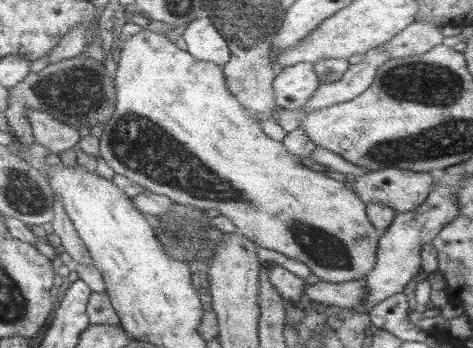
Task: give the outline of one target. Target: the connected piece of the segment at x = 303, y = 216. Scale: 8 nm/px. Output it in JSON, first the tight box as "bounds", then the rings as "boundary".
{"bounds":[99,29,380,283],"boundary":[[[148,29],[126,37],[119,45],[120,62],[118,63],[115,82],[116,105],[113,116],[103,125],[104,130],[99,137],[100,155],[106,163],[112,167],[115,173],[125,175],[133,183],[141,185],[154,193],[165,195],[173,202],[196,207],[200,210],[216,209],[220,215],[225,215],[234,223],[236,231],[253,241],[262,248],[276,251],[286,255],[288,259],[304,263],[310,272],[320,280],[328,283],[346,283],[350,280],[365,278],[374,265],[376,265],[376,253],[380,239],[380,231],[377,230],[368,219],[365,203],[348,187],[325,173],[317,172],[304,166],[296,159],[282,142],[268,136],[259,122],[248,117],[238,100],[228,91],[225,84],[223,69],[216,63],[196,61],[187,51],[180,49],[165,34],[158,34]]]}

